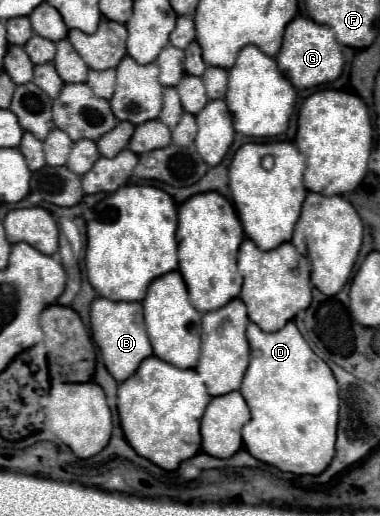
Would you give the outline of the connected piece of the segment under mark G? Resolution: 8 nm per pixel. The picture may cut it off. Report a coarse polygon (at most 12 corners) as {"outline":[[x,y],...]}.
{"outline":[[297,16],[275,56],[301,90],[337,80],[333,30]]}

